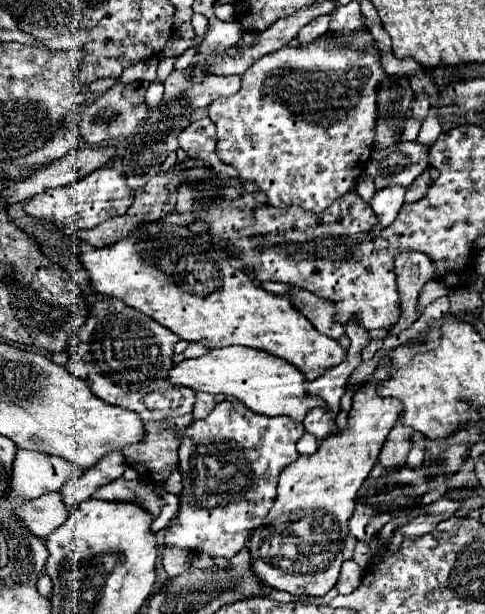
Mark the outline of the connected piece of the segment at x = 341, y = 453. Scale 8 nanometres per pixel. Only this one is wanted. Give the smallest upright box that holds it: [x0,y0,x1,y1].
[248,346,416,596]

